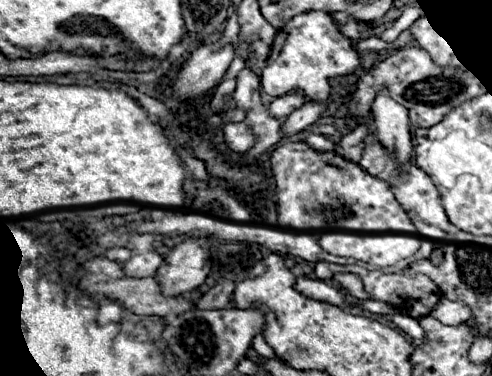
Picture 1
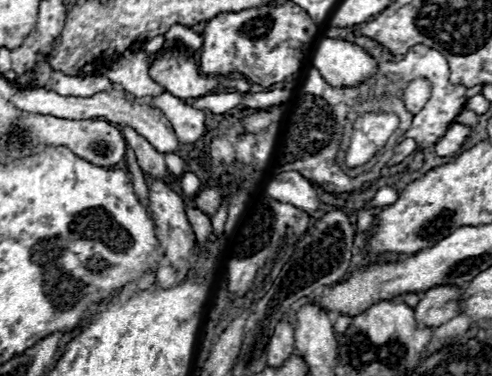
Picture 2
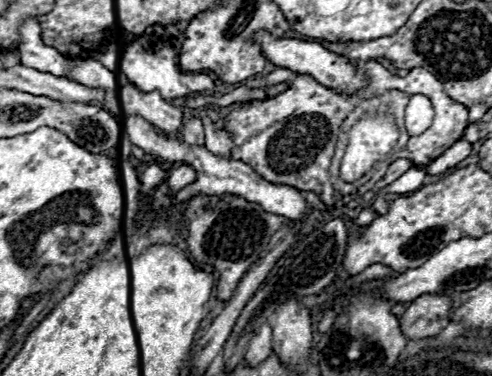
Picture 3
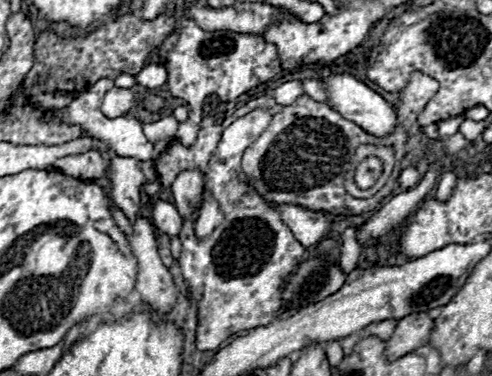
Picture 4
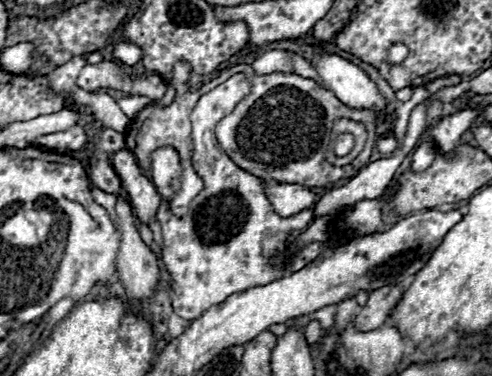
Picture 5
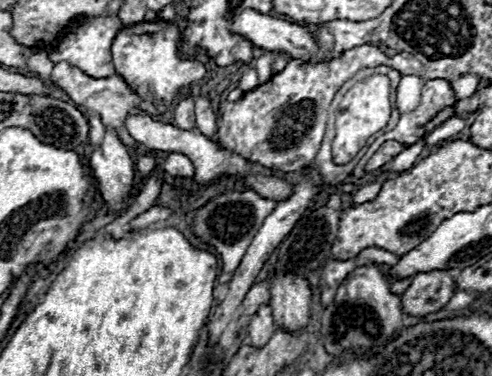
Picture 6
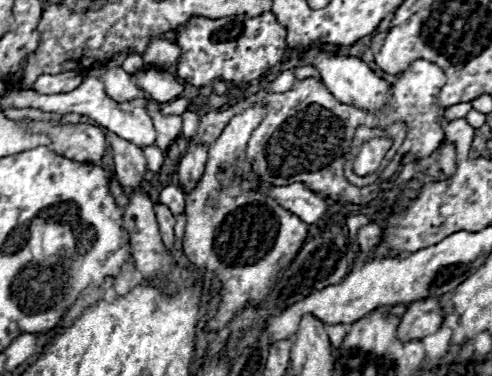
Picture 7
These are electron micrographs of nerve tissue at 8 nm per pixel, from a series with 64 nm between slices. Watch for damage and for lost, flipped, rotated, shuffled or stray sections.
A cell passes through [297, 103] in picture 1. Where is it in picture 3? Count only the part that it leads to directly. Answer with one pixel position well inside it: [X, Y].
[194, 130]

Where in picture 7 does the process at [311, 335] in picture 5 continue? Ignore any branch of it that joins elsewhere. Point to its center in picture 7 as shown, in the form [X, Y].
[336, 332]

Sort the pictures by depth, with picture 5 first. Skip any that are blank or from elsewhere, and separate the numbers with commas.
5, 4, 7, 2, 3, 6, 1

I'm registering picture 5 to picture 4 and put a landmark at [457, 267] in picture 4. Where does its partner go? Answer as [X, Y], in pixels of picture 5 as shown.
[435, 233]

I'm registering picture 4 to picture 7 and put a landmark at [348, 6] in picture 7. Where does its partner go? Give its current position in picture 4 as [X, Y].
[341, 17]

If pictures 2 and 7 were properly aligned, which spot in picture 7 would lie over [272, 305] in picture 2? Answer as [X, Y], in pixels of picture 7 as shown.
[270, 311]

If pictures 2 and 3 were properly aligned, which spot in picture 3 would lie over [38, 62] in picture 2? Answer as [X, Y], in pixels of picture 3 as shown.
[29, 41]

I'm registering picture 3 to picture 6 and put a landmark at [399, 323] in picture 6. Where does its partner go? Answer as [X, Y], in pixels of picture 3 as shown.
[402, 342]

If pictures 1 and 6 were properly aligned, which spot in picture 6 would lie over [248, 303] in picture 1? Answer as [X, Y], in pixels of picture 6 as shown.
[351, 251]

